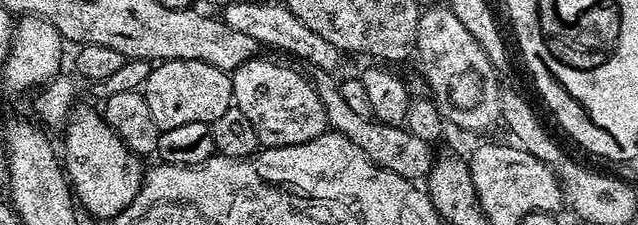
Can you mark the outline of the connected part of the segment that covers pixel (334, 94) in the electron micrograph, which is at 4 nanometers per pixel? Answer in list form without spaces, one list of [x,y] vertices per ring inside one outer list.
[[[315,68],[308,79],[314,85],[316,95],[320,95],[320,103],[324,103],[324,115],[326,124],[335,133],[347,137],[372,163],[376,163],[382,169],[392,171],[396,175],[406,178],[407,181],[417,182],[418,177],[425,178],[429,174],[432,164],[430,157],[431,144],[416,135],[402,125],[386,125],[383,121],[375,121],[356,115],[352,108],[344,101],[344,95],[336,87],[335,82],[330,82],[331,74],[322,69]]]

